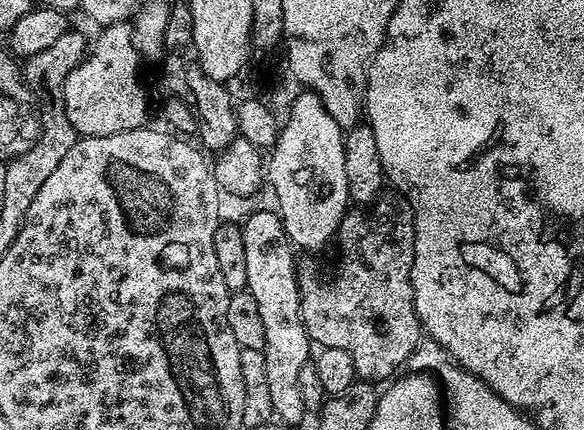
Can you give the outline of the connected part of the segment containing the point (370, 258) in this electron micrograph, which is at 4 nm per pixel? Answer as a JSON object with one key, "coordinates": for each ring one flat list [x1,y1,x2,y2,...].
{"coordinates":[[403,201,393,205,392,223,371,219,364,211,349,210,340,221,334,240,335,246,340,246,340,260,332,280,319,279,312,271,299,272,300,319,313,344,350,353,357,376,380,385,407,364,422,338,412,304,416,227,412,224,412,208]]}

